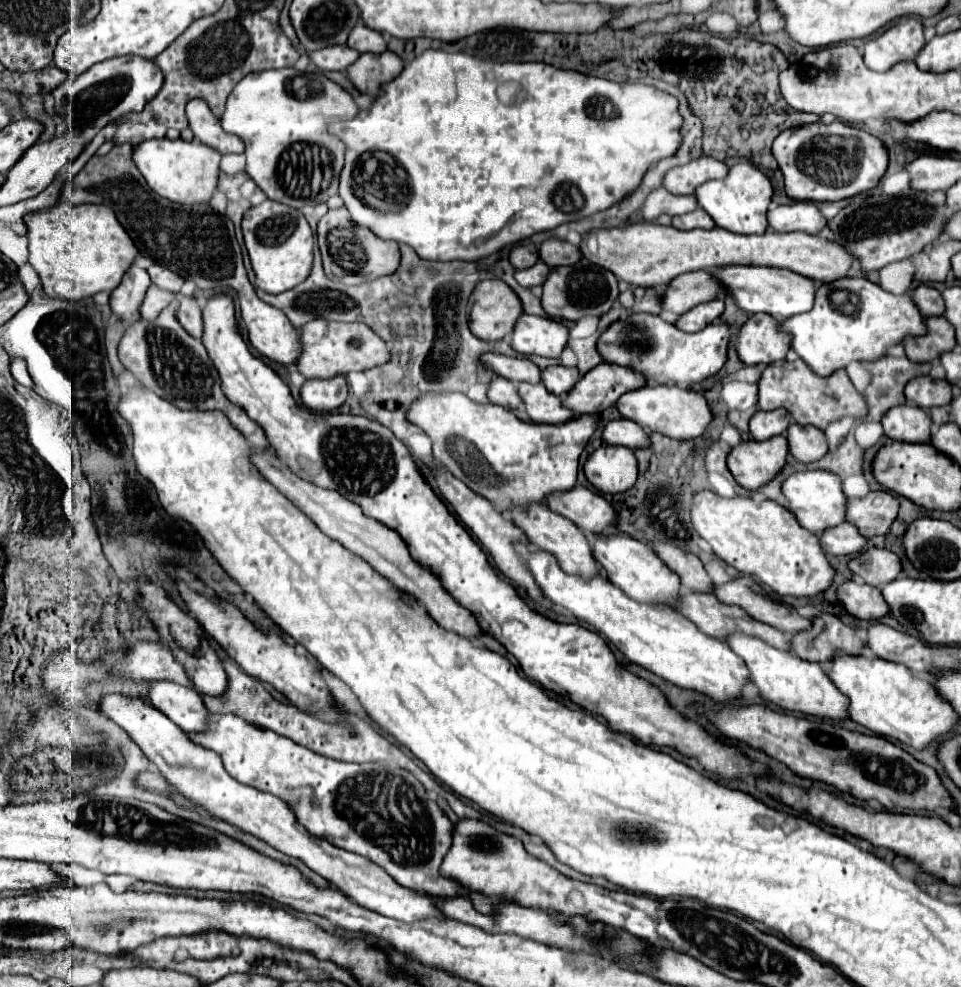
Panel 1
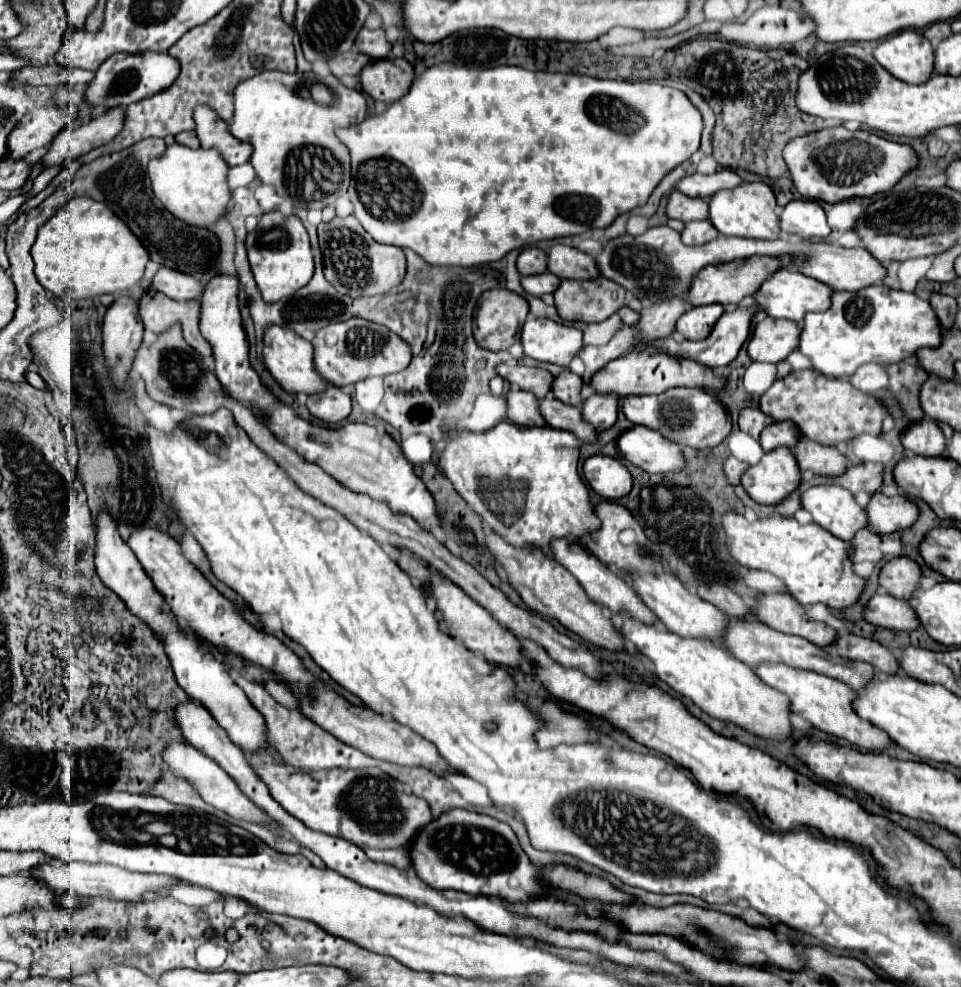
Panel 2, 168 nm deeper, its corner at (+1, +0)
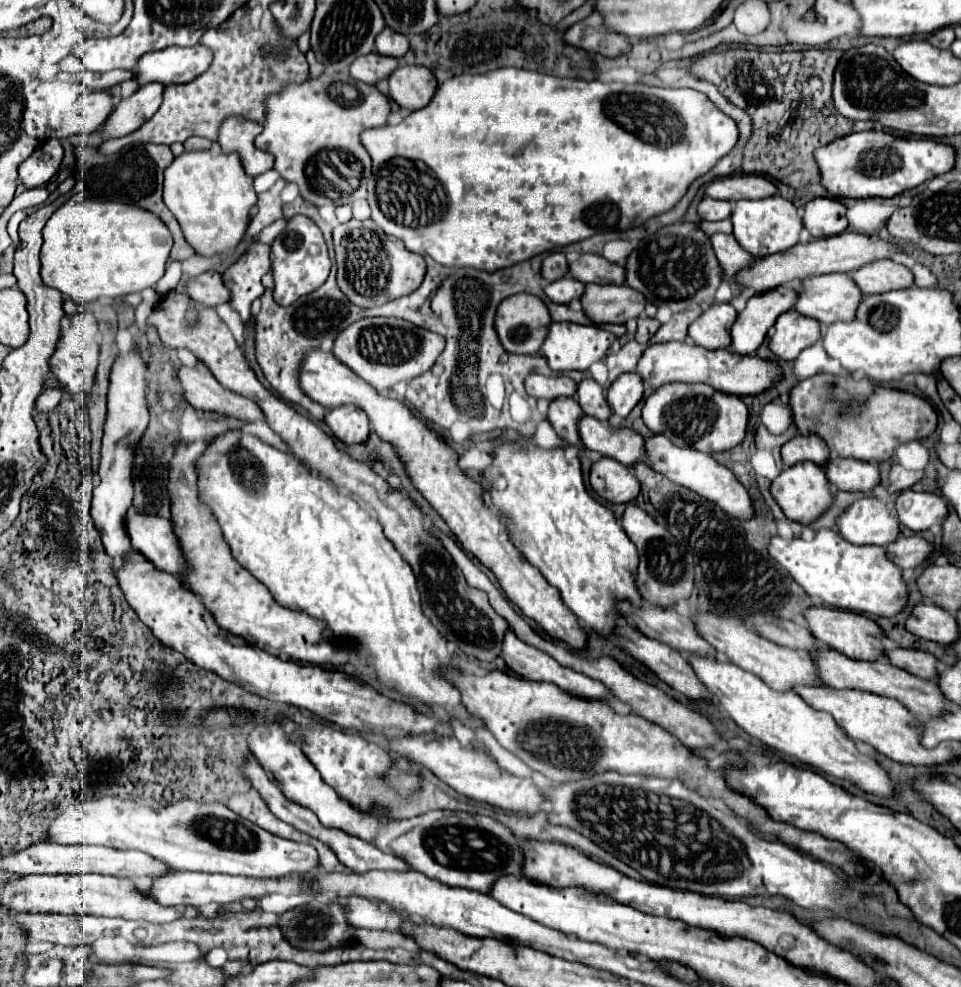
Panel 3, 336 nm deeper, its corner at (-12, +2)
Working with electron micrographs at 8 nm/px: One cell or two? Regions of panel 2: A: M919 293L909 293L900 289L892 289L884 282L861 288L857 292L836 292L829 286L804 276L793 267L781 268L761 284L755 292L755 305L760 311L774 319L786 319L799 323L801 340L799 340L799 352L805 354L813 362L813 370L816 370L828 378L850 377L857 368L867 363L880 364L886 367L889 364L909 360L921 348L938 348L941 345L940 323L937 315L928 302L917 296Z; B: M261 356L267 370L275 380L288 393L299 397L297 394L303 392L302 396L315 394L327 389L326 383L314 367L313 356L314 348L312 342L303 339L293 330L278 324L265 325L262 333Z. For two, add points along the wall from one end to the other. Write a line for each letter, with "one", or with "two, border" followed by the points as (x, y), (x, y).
A: two, border (834, 291), (829, 296), (830, 304), (826, 309), (823, 311), (807, 312), (801, 318)
B: one

